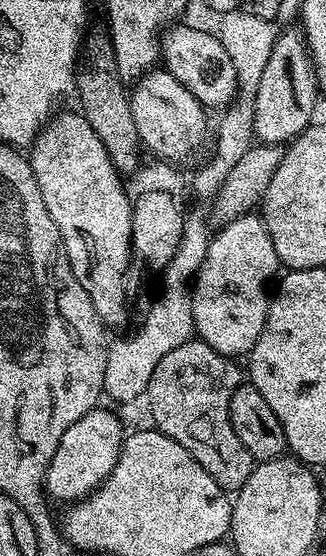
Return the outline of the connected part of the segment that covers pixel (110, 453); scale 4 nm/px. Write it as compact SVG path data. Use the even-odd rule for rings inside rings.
M105 406L92 408L79 422L75 422L63 434L59 446L45 471L43 487L50 497L57 500L78 502L91 492L96 492L105 479L115 470L117 459L121 457L121 420Z

